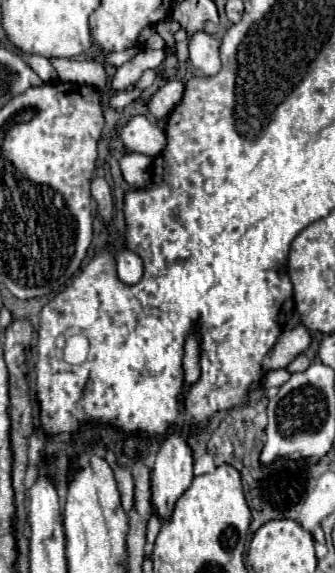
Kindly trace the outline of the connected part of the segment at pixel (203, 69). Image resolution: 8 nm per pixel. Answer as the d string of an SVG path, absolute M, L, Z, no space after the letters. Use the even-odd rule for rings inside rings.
M196 33L190 39L190 63L206 77L212 77L220 71L220 55L218 41L212 35Z

